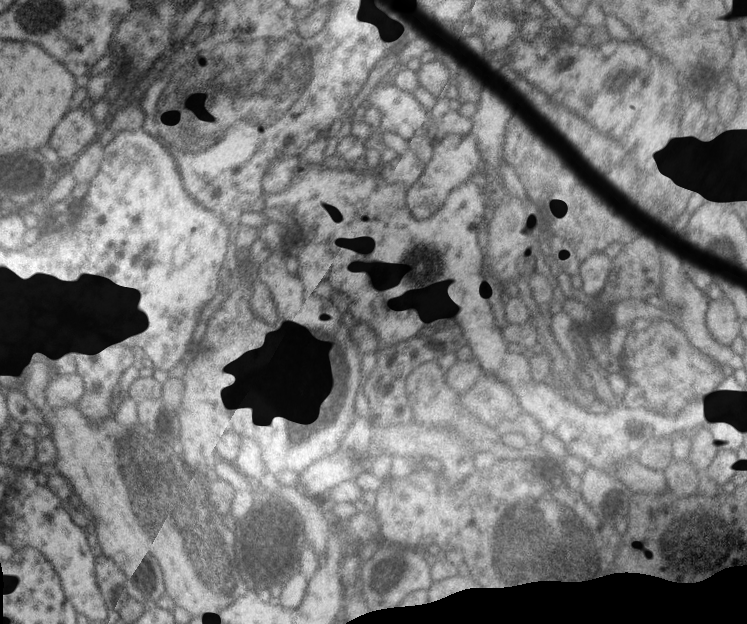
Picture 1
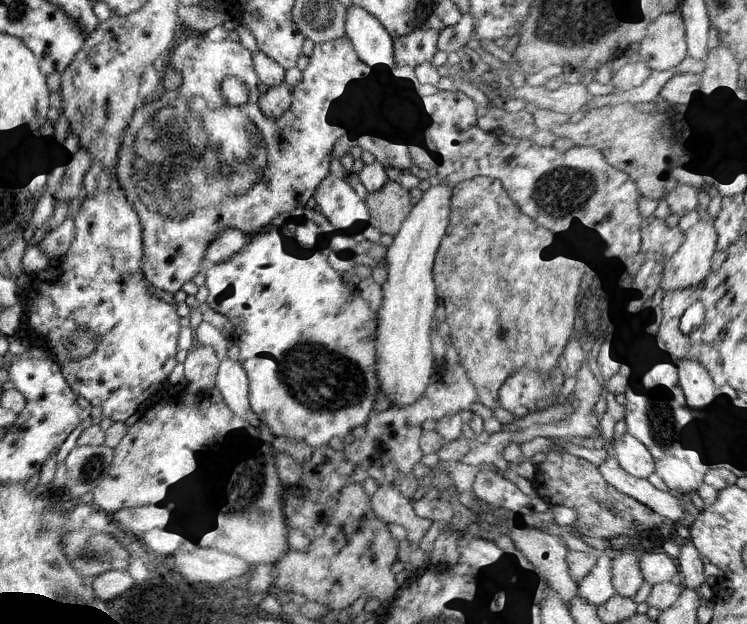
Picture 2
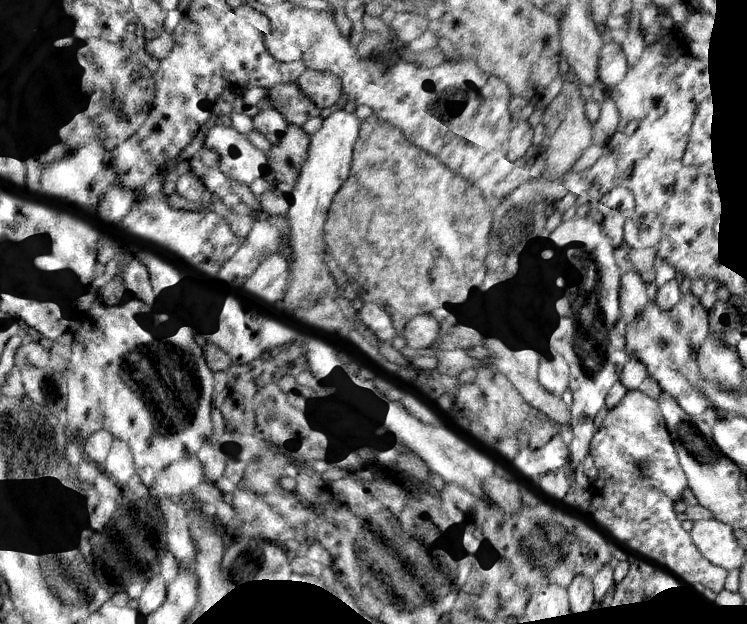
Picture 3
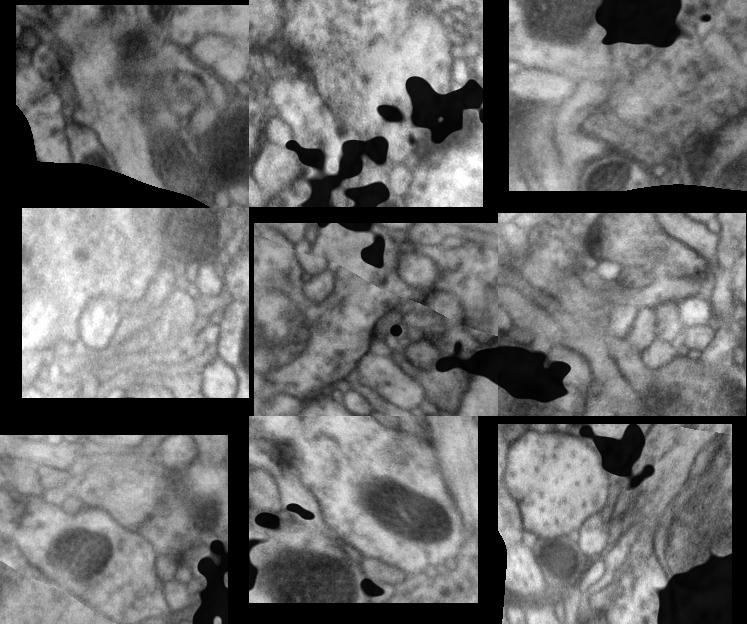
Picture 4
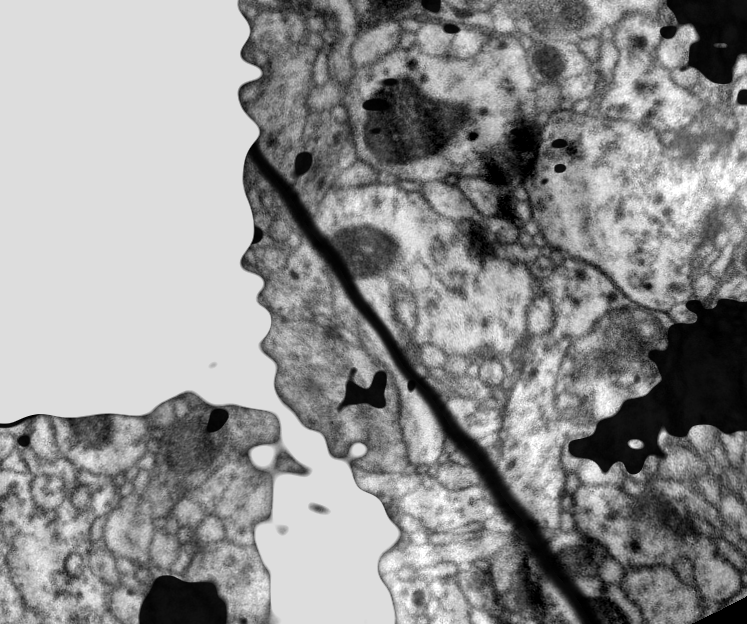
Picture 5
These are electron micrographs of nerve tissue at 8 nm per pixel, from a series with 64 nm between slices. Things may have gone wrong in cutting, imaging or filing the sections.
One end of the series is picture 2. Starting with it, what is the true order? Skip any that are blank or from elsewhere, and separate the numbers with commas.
2, 4, 5, 3, 1

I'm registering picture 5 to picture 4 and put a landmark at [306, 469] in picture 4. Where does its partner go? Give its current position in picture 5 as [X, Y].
[455, 235]

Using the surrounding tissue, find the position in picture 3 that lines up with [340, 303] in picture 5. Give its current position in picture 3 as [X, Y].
[321, 297]

